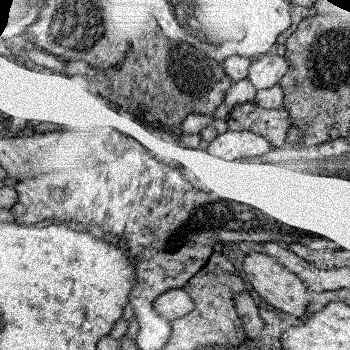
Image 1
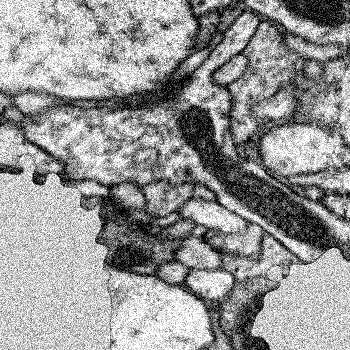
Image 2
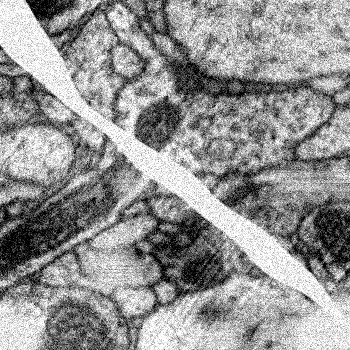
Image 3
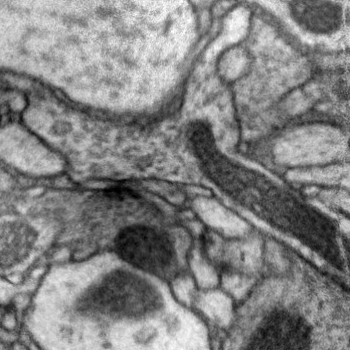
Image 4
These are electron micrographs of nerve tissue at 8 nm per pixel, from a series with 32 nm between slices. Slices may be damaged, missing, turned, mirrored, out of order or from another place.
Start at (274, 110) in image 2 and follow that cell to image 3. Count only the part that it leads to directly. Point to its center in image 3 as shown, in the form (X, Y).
(50, 107)

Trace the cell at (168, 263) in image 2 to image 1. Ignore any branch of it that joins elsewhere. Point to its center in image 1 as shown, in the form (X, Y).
(238, 68)

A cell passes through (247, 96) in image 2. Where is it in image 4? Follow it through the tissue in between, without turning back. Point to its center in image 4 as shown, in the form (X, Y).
(278, 65)

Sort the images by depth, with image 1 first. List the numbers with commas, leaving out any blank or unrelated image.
1, 4, 3, 2

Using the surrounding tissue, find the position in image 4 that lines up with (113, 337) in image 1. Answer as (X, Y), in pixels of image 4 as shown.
(204, 11)

